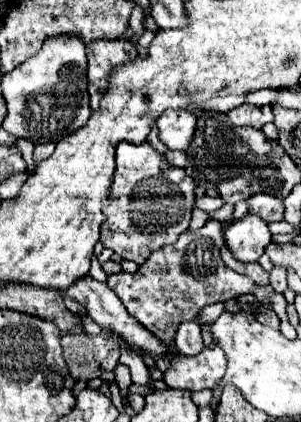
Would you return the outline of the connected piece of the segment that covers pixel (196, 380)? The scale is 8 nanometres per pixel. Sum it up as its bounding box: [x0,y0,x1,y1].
[164,345,226,389]

